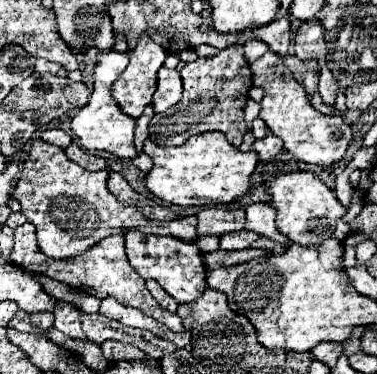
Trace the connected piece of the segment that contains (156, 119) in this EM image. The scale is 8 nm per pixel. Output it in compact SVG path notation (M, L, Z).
M231 45L215 57L197 57L195 61L185 63L179 73L183 79L183 97L165 113L153 115L149 123L149 139L155 141L155 145L167 147L183 145L189 137L205 131L221 131L231 145L239 147L247 133L243 107L253 85L249 65L243 57L243 45Z

